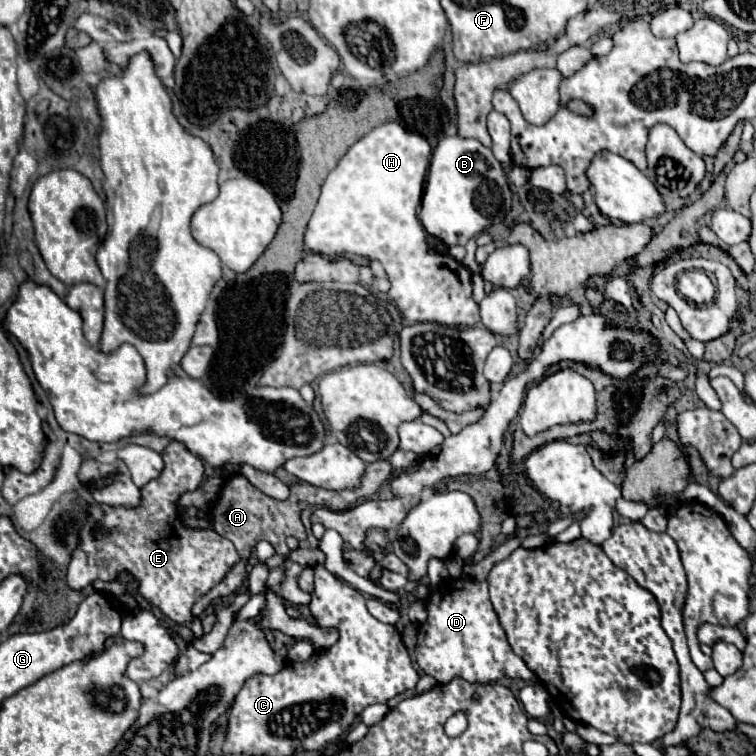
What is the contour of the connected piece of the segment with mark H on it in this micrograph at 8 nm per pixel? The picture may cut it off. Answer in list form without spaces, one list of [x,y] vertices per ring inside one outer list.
[[[395,121],[369,131],[325,179],[303,235],[303,247],[305,253],[325,257],[363,255],[381,261],[391,281],[389,297],[409,323],[429,321],[471,327],[479,323],[471,273],[453,257],[431,251],[427,233],[417,217],[429,157],[429,143]]]

